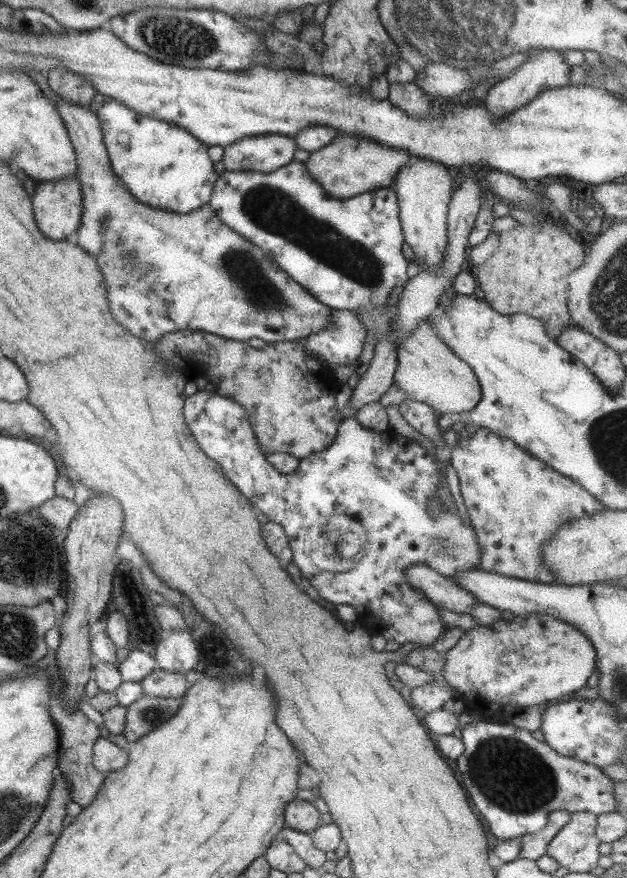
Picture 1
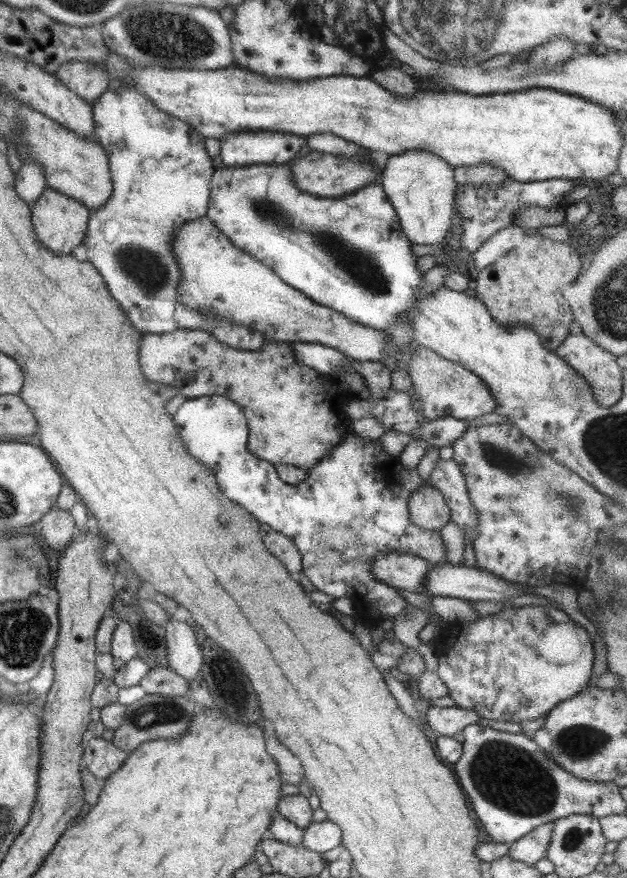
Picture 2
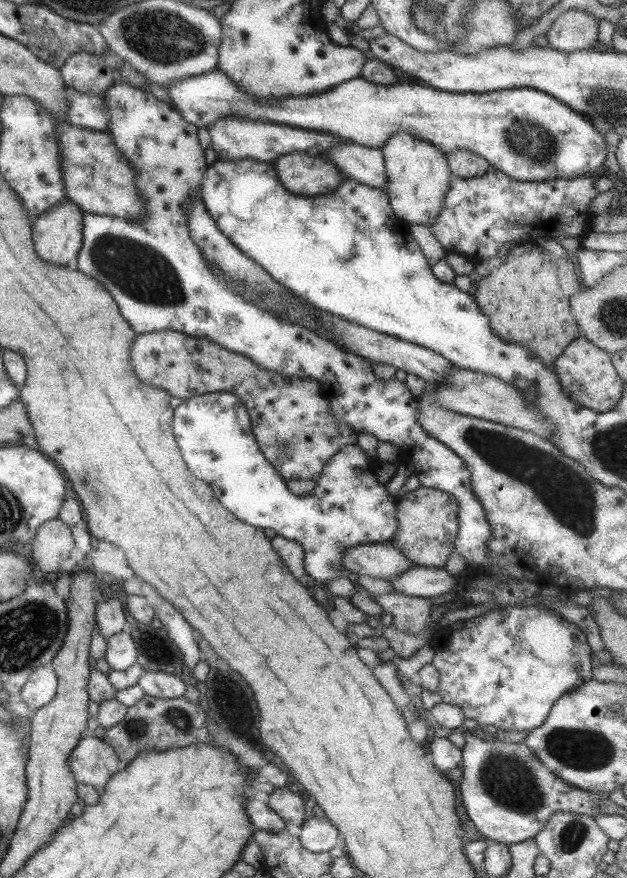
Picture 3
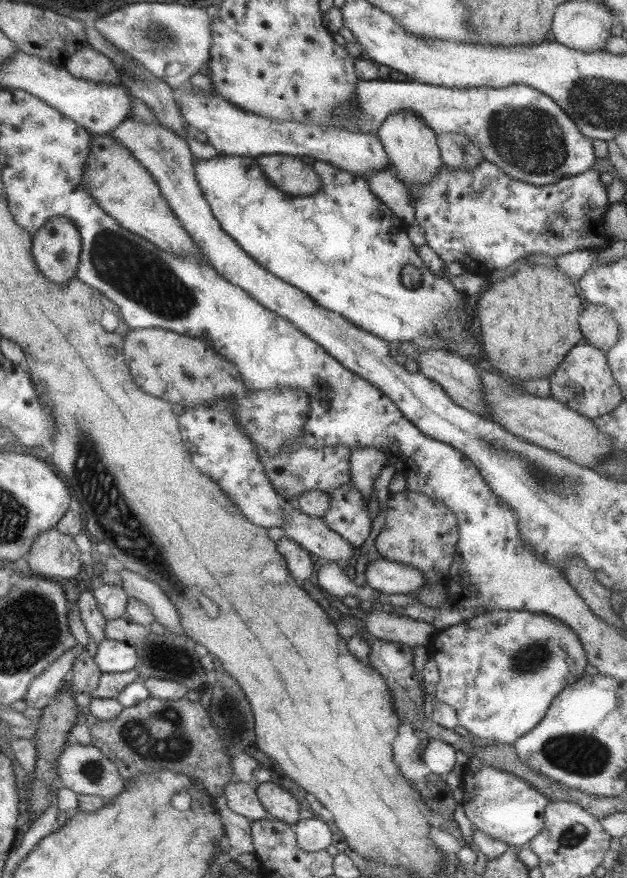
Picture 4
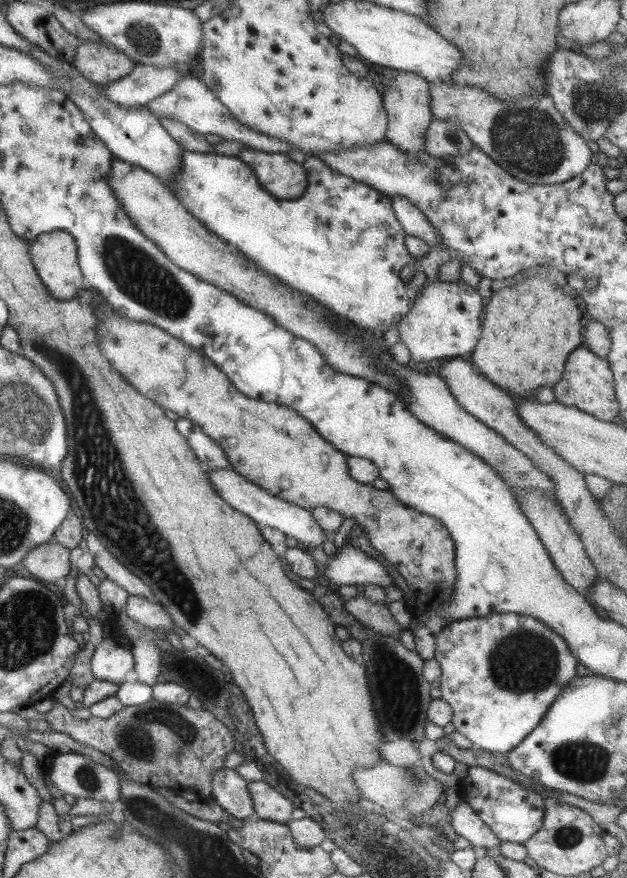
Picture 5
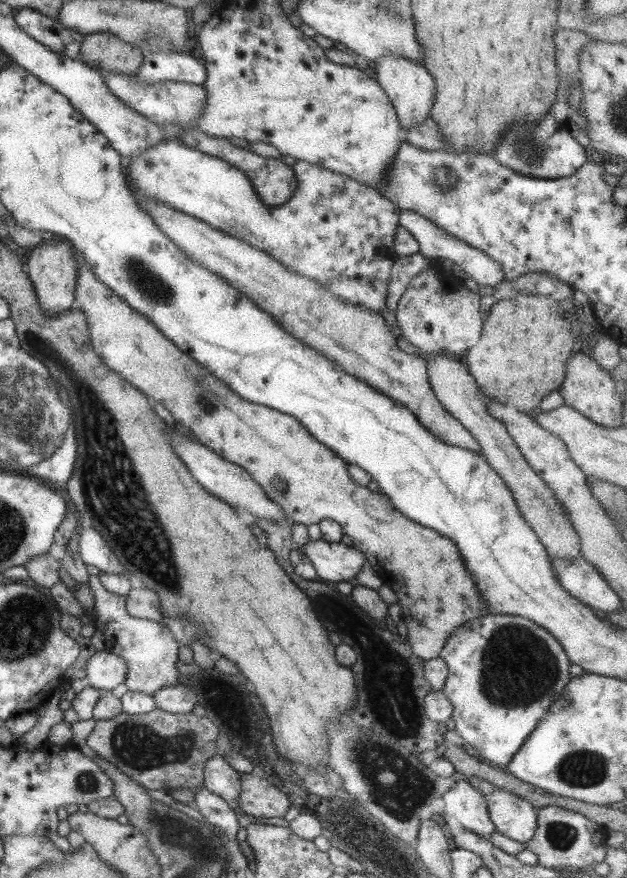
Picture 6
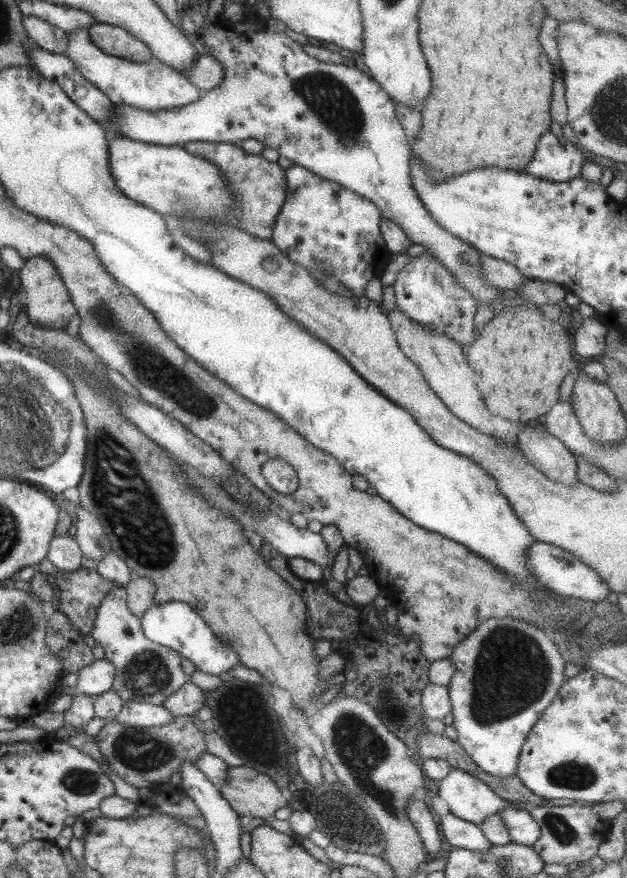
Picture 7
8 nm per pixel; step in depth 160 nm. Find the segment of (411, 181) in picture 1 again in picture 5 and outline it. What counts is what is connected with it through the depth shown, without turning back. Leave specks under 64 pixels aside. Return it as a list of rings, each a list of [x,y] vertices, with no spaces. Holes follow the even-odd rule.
[[[401,70],[391,71],[389,74],[397,74],[397,78],[383,80],[386,89],[382,94],[382,105],[387,117],[384,140],[403,150],[405,154],[418,156],[425,151],[425,133],[433,119],[429,106],[431,84],[416,74]]]

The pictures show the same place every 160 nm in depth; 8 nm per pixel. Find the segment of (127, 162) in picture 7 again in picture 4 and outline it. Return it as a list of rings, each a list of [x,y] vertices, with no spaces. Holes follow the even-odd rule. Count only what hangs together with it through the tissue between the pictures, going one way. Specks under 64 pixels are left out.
[[[216,155],[210,159],[193,159],[193,161],[195,180],[201,189],[203,198],[209,205],[212,215],[220,224],[221,230],[223,230],[243,252],[247,253],[247,256],[260,268],[270,272],[279,280],[297,288],[297,290],[309,297],[315,305],[325,310],[330,310],[335,314],[340,314],[345,320],[353,323],[353,326],[365,332],[370,332],[373,336],[384,340],[386,343],[401,341],[412,342],[414,338],[418,337],[418,334],[434,334],[434,332],[440,332],[440,330],[442,330],[442,332],[444,332],[444,346],[447,351],[461,355],[464,358],[466,356],[466,358],[473,358],[473,360],[477,358],[477,360],[479,360],[481,349],[479,348],[479,344],[477,344],[477,340],[474,340],[473,333],[469,331],[469,325],[471,323],[470,313],[468,313],[468,311],[465,313],[457,312],[459,309],[463,309],[463,298],[465,298],[465,296],[458,293],[447,278],[439,278],[429,272],[425,264],[421,261],[421,258],[417,256],[415,247],[407,238],[405,223],[399,217],[389,212],[388,208],[372,194],[365,178],[357,175],[353,176],[346,170],[338,169],[328,162],[314,161],[310,167],[322,180],[322,188],[312,195],[290,196],[287,193],[277,190],[277,188],[266,179],[266,176],[262,173],[254,157]]]

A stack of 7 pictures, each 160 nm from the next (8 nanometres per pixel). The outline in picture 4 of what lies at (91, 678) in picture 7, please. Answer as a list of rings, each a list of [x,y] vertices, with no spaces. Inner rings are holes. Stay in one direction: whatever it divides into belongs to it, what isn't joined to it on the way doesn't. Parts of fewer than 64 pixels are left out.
[[[105,638],[93,658],[102,673],[124,673],[134,668],[136,652],[132,643]]]

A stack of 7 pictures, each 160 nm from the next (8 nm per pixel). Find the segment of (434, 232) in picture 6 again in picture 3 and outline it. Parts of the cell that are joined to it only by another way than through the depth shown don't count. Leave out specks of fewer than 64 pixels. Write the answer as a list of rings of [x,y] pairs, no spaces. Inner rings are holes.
[[[339,143],[323,154],[340,172],[358,183],[383,189],[386,183],[384,158],[380,149],[355,143]]]

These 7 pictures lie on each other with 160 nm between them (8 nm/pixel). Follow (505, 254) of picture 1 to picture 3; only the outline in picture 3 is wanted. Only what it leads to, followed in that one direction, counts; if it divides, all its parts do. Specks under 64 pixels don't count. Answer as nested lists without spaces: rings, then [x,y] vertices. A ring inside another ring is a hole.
[[[540,247],[527,250],[519,254],[513,260],[507,260],[497,268],[493,268],[485,278],[480,278],[475,288],[475,294],[471,297],[490,322],[493,334],[497,334],[503,342],[513,342],[513,344],[524,346],[530,350],[534,358],[543,360],[544,365],[551,365],[558,354],[573,340],[578,337],[575,320],[569,312],[569,296],[579,292],[579,282],[577,274],[573,270],[575,266],[559,256],[551,256]]]

